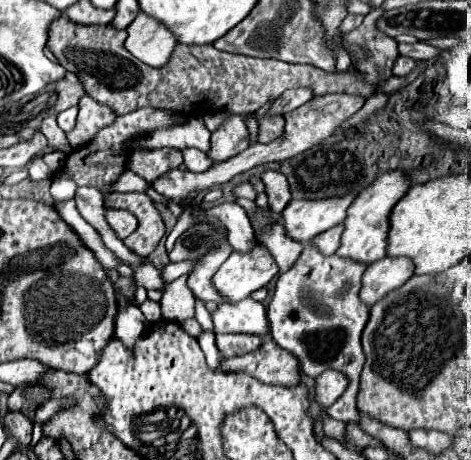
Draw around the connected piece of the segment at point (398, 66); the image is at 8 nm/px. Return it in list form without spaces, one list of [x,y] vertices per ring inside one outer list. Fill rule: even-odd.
[[[399,56],[397,62],[394,62],[392,72],[397,76],[406,76],[413,72],[417,68],[417,62],[411,60],[411,58],[405,58],[405,56]]]

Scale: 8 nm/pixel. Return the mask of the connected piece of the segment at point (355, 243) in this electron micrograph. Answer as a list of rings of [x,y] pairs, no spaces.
[[[385,172],[373,186],[367,186],[361,190],[361,194],[355,198],[355,202],[349,208],[347,220],[345,220],[345,232],[341,236],[341,246],[337,250],[339,256],[353,258],[363,264],[371,264],[385,256],[387,250],[387,232],[389,232],[389,214],[393,206],[399,202],[399,198],[405,196],[409,190],[409,174],[397,174],[397,172]]]

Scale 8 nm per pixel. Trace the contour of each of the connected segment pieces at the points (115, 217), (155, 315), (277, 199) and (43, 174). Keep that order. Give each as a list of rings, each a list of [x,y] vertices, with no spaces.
[[[105,210],[105,218],[121,240],[125,240],[137,228],[137,218],[125,210]]]
[[[149,298],[142,303],[139,308],[143,312],[148,323],[153,324],[161,319],[159,303],[153,302]]]
[[[267,170],[263,174],[263,182],[265,182],[265,192],[269,196],[271,210],[281,214],[281,210],[285,210],[285,206],[291,200],[291,192],[289,192],[285,176],[281,172],[277,172],[277,170]]]
[[[37,158],[37,160],[31,162],[31,166],[29,166],[29,180],[31,180],[31,182],[49,180],[51,176],[53,176],[53,172],[49,170],[49,166],[47,166],[41,158]]]

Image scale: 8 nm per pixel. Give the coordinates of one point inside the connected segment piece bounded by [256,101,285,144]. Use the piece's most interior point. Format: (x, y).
(271, 127)

